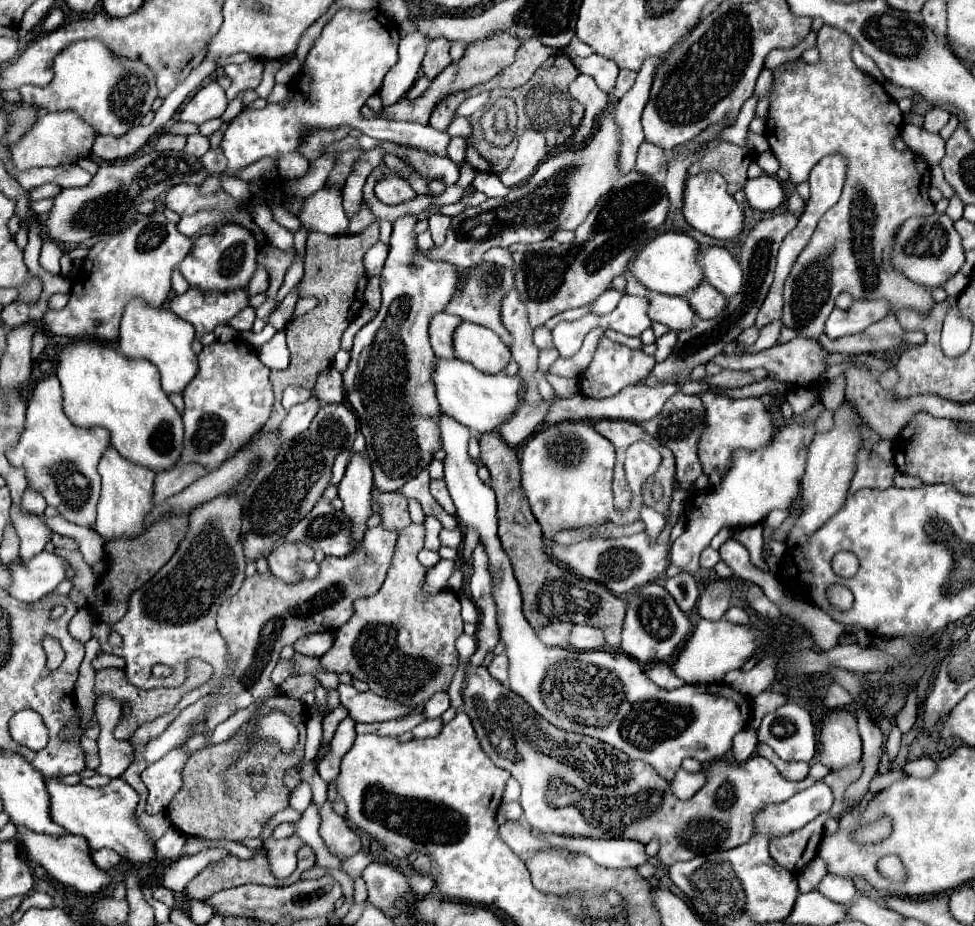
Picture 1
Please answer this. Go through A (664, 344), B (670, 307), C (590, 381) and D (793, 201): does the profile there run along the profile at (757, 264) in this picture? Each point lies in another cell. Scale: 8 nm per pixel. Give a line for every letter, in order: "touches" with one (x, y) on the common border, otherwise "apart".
A: touches (672, 349)
B: touches (690, 327)
C: touches (647, 374)
D: touches (794, 213)

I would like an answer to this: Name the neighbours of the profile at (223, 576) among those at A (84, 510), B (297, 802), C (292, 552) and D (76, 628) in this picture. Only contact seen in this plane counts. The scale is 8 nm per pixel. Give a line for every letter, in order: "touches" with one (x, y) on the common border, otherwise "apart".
A: apart
B: apart
C: apart
D: touches (92, 627)

